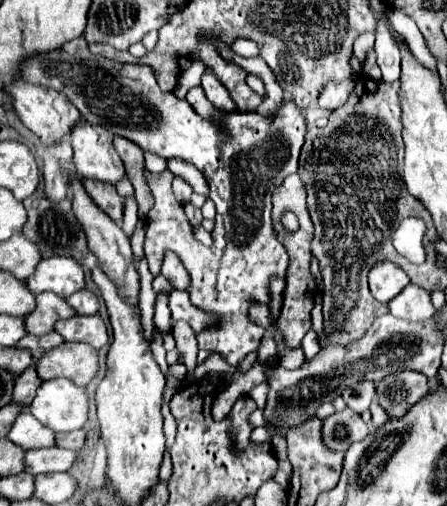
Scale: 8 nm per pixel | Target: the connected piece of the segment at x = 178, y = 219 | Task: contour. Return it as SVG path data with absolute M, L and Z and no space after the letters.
M83 37L71 39L57 51L29 55L21 63L21 79L65 93L85 121L137 143L143 151L153 151L163 159L181 157L205 173L211 187L209 197L217 207L215 245L209 251L201 251L207 247L193 237L193 227L185 217L183 205L173 197L173 173L167 169L155 175L145 169L145 179L155 197L155 205L147 217L145 257L151 275L157 277L163 253L169 249L177 254L191 277L187 288L191 303L223 317L221 325L197 335L199 347L217 351L229 365L239 365L247 353L259 347L261 335L265 335L265 329L251 321L249 307L253 303L269 305L271 279L287 277L289 255L273 229L271 191L289 173L297 171L299 151L307 131L301 109L285 99L281 111L269 119L255 111L229 113L223 121L227 133L221 133L211 121L199 117L187 101L161 91L151 67L93 55Z

